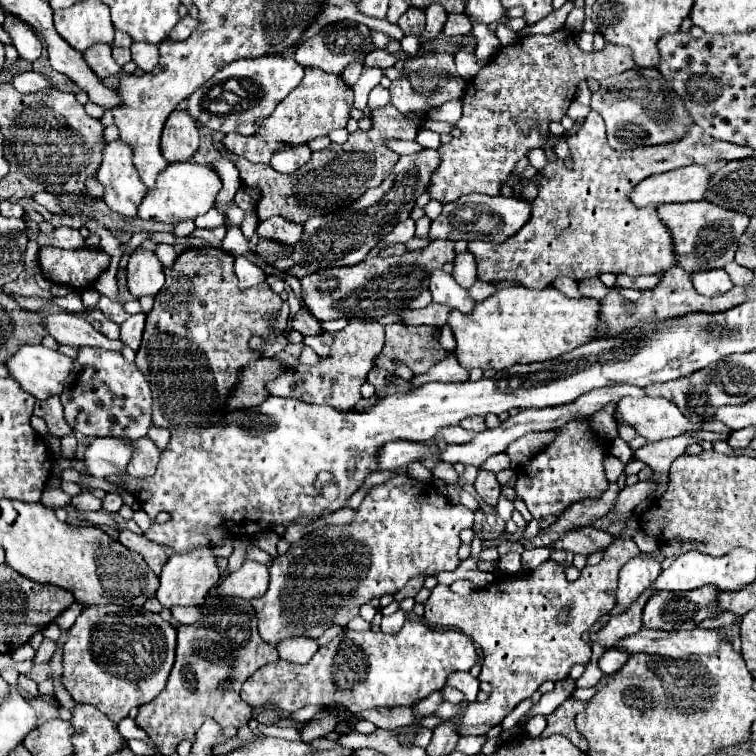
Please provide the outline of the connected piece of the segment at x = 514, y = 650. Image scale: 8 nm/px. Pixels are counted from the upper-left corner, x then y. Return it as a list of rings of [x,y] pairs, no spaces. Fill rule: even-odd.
[[[614,540],[610,544],[610,548],[605,550],[602,562],[596,566],[584,566],[584,570],[580,572],[580,578],[574,582],[566,580],[564,568],[560,564],[548,560],[548,562],[540,564],[536,570],[526,572],[522,576],[500,576],[484,590],[476,590],[468,596],[454,594],[448,586],[442,586],[442,584],[438,584],[432,590],[430,598],[424,604],[424,620],[434,628],[452,628],[452,630],[460,630],[462,634],[470,636],[474,640],[474,644],[480,648],[482,658],[484,658],[480,680],[490,682],[494,688],[486,702],[470,704],[464,710],[462,718],[456,720],[460,736],[486,734],[492,726],[500,724],[504,720],[504,716],[516,708],[518,702],[522,702],[524,698],[530,698],[540,688],[542,682],[564,680],[574,664],[590,662],[590,656],[592,656],[592,650],[588,644],[590,628],[598,618],[602,618],[616,606],[618,572],[626,564],[626,560],[632,560],[634,556],[638,556],[638,552],[640,550],[634,544],[634,540]],[[564,606],[570,608],[572,622],[558,624],[558,614],[562,612]]]

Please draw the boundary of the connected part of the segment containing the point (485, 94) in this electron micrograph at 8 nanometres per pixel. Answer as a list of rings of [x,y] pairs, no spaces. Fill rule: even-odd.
[[[560,28],[552,34],[530,34],[522,40],[514,42],[512,46],[506,46],[498,52],[498,58],[488,62],[482,68],[482,74],[478,74],[474,80],[468,82],[466,96],[462,100],[462,118],[456,122],[456,126],[462,130],[460,138],[452,138],[450,142],[440,144],[438,152],[442,156],[440,166],[436,168],[434,176],[430,178],[428,194],[432,200],[438,200],[440,204],[448,204],[458,200],[464,194],[480,192],[488,196],[500,196],[500,188],[512,174],[514,166],[520,158],[524,158],[534,148],[544,148],[546,140],[550,136],[550,122],[562,122],[566,116],[566,110],[576,94],[576,86],[586,80],[606,80],[610,76],[622,74],[630,68],[634,68],[634,60],[630,56],[630,50],[624,46],[606,44],[604,50],[596,54],[586,54],[578,48],[576,38],[572,32]]]

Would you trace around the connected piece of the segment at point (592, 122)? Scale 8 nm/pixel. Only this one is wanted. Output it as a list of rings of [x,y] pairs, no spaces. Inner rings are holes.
[[[590,112],[580,130],[572,136],[568,136],[568,146],[572,152],[574,168],[566,168],[562,160],[548,162],[536,176],[534,182],[540,188],[540,194],[536,200],[532,200],[532,218],[528,224],[510,236],[504,244],[494,244],[494,242],[470,242],[468,250],[476,258],[478,266],[478,280],[482,282],[502,282],[502,280],[516,280],[526,288],[546,288],[550,286],[558,276],[568,276],[576,282],[584,278],[594,278],[604,272],[612,274],[628,274],[628,276],[638,276],[638,274],[664,274],[668,268],[676,266],[674,258],[674,246],[670,240],[670,232],[666,226],[660,222],[656,208],[646,206],[646,208],[636,208],[630,200],[628,194],[630,190],[642,182],[644,178],[652,174],[660,174],[666,170],[676,170],[680,166],[688,164],[710,164],[718,160],[738,160],[752,156],[752,150],[742,148],[746,152],[740,156],[740,148],[730,142],[716,140],[712,136],[706,136],[698,124],[692,124],[688,128],[686,138],[672,142],[672,144],[660,144],[660,146],[642,146],[634,148],[628,152],[614,152],[608,142],[606,142],[606,132],[604,132],[604,120],[596,112]]]

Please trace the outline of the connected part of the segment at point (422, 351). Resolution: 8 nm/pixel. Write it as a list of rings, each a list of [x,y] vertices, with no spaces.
[[[386,326],[386,344],[376,356],[376,366],[394,372],[394,364],[406,364],[416,376],[428,372],[438,360],[444,358],[444,348],[438,344],[440,328],[436,326]]]

